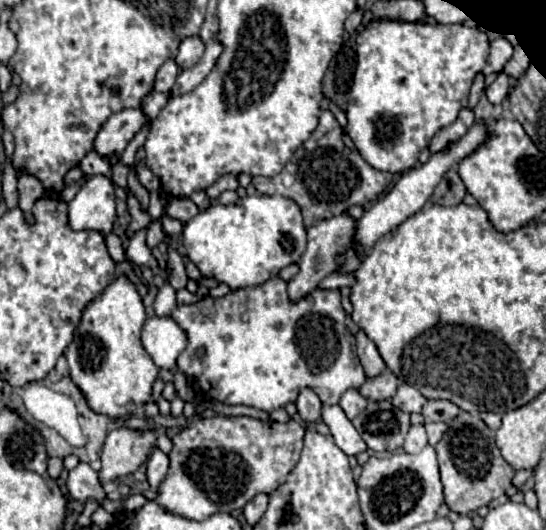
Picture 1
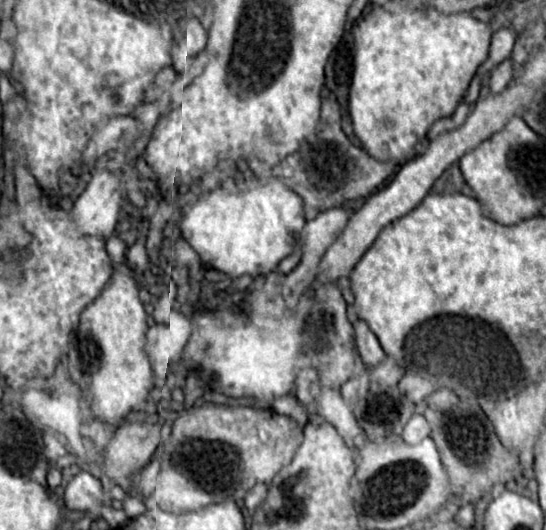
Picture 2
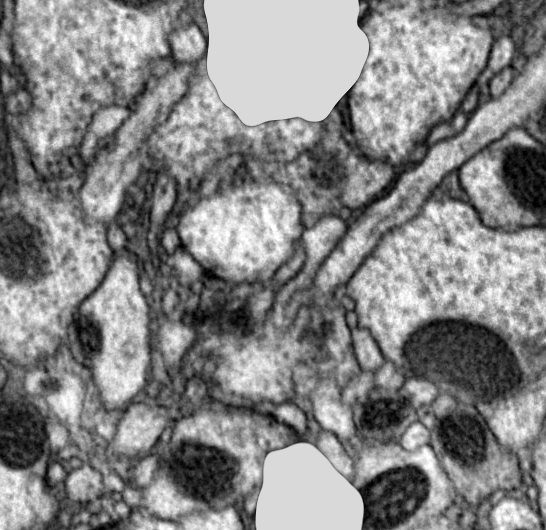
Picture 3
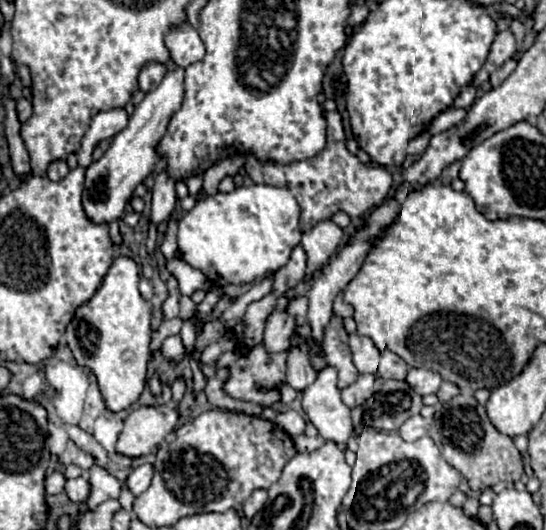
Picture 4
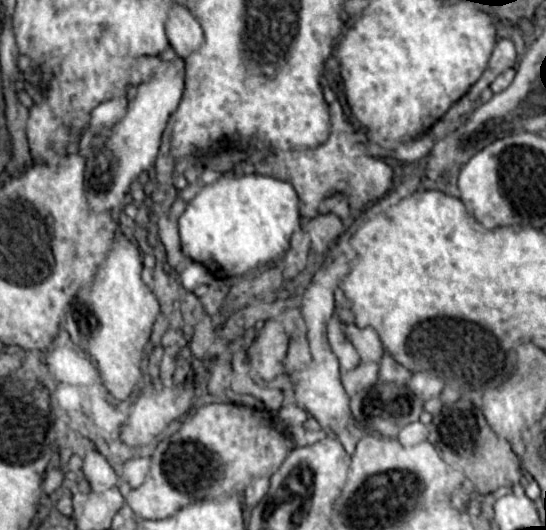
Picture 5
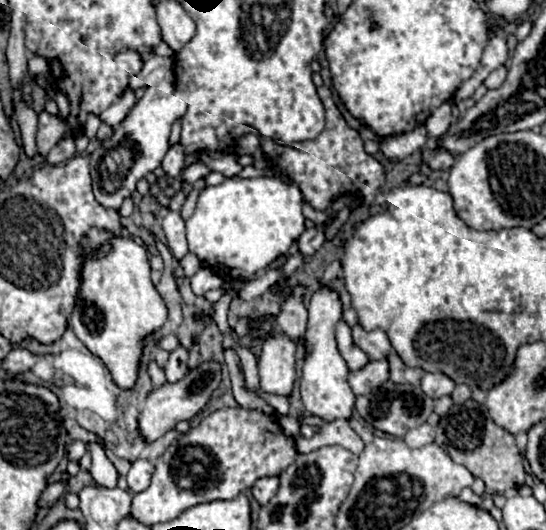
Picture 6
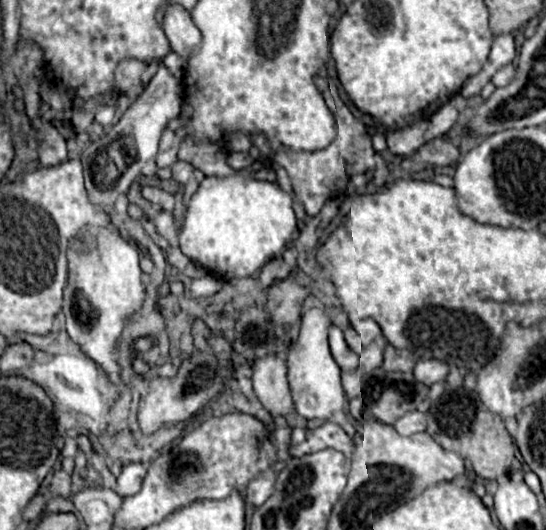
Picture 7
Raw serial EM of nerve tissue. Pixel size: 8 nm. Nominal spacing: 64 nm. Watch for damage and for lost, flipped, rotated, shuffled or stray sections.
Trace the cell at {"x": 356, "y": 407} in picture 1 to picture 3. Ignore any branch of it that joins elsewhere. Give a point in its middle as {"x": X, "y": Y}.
{"x": 355, "y": 392}

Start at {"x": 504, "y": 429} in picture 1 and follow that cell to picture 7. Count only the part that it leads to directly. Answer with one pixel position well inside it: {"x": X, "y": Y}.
{"x": 525, "y": 369}

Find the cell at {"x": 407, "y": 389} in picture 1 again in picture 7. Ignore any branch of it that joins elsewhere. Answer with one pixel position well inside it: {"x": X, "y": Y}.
{"x": 429, "y": 371}

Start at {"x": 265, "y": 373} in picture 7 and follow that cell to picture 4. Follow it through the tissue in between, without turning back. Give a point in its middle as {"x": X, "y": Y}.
{"x": 276, "y": 338}

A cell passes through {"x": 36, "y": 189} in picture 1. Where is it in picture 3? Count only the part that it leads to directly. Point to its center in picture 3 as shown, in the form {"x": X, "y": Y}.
{"x": 25, "y": 171}

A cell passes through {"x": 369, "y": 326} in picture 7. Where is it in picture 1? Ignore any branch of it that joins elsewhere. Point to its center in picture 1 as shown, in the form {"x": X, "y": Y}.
{"x": 374, "y": 365}

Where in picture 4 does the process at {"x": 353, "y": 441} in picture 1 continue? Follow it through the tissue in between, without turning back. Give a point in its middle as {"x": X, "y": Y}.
{"x": 321, "y": 401}

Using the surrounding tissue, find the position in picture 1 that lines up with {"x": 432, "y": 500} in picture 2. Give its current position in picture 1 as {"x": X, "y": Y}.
{"x": 431, "y": 508}

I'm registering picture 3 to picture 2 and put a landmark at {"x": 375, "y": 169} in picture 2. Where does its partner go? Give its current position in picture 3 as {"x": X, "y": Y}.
{"x": 374, "y": 177}

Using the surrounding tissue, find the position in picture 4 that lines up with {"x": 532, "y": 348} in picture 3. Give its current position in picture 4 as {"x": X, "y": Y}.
{"x": 533, "y": 341}

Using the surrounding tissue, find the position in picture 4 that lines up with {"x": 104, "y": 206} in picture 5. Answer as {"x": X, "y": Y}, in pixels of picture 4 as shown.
{"x": 103, "y": 213}

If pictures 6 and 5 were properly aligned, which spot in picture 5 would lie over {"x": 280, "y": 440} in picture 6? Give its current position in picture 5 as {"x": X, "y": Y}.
{"x": 272, "y": 436}

